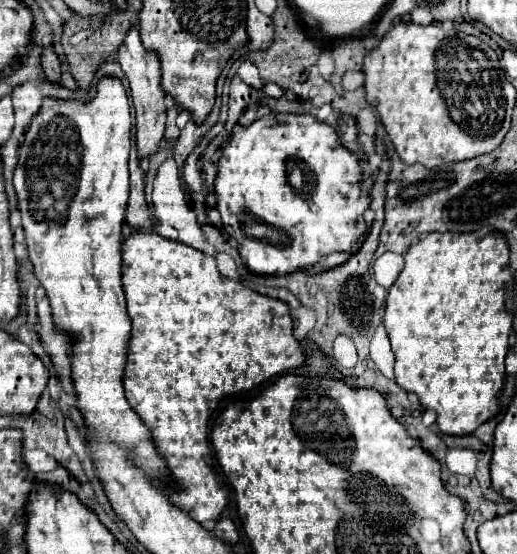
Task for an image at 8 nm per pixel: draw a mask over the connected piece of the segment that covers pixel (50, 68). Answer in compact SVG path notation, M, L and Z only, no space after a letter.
M45 48L43 50L41 66L43 66L45 78L49 78L49 82L53 82L53 84L59 84L61 82L61 62L59 62L57 54L51 48Z

